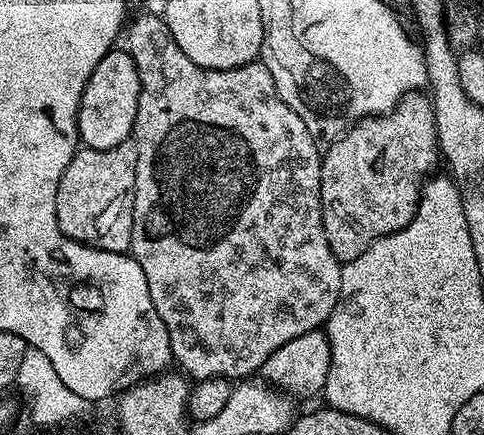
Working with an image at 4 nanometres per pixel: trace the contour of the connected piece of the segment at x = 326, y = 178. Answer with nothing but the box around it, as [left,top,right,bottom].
[320,91,440,263]

